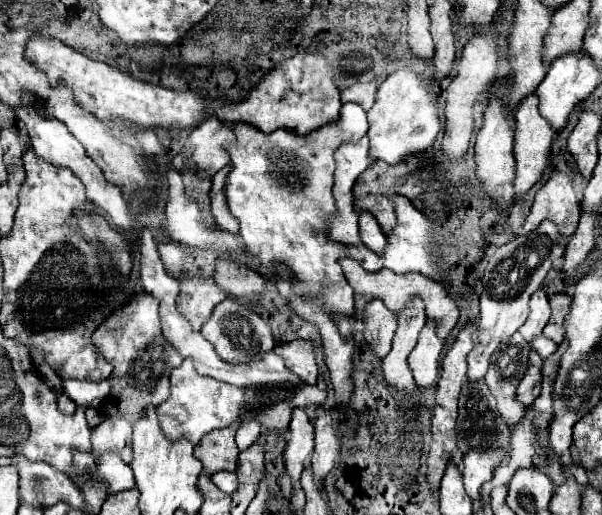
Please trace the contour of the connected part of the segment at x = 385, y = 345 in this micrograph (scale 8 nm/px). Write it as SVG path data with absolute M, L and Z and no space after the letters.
M370 301L366 305L366 327L364 339L378 357L384 357L392 347L392 337L398 327L398 319L392 311L386 309L382 301Z

